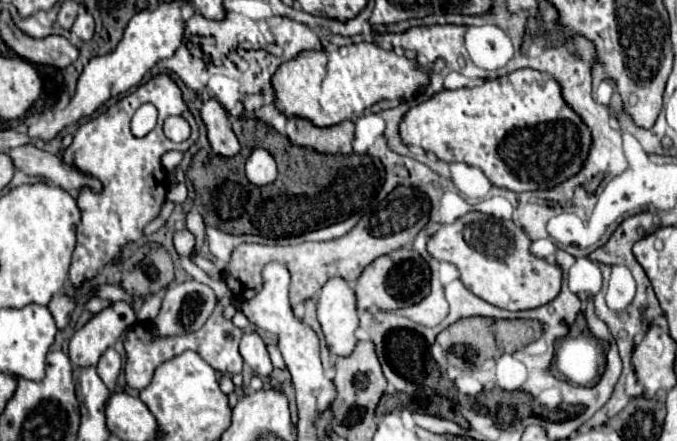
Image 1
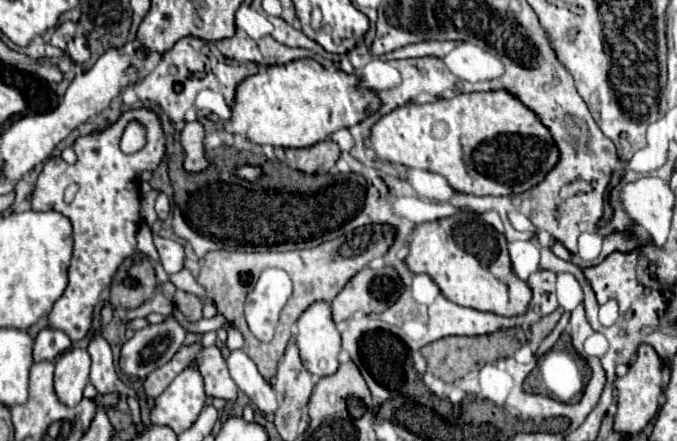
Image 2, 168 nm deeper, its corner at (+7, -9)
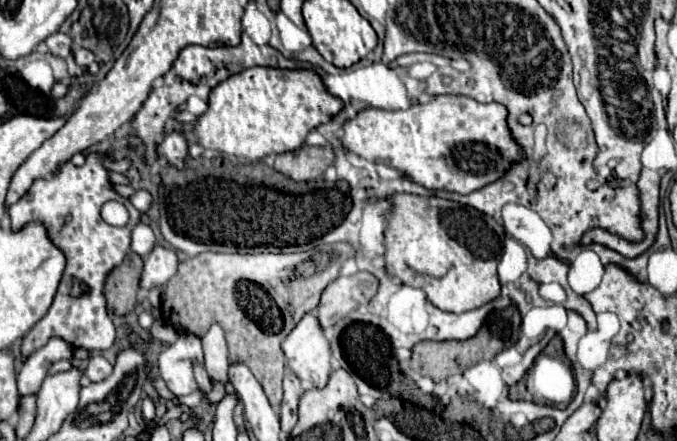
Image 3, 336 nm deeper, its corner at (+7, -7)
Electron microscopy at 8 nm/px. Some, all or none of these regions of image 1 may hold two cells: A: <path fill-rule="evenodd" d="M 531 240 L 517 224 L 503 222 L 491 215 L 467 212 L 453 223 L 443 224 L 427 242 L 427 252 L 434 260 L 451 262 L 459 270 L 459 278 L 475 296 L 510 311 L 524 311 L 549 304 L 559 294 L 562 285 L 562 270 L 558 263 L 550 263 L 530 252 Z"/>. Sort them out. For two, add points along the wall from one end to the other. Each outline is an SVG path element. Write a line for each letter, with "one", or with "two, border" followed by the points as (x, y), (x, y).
A: one

